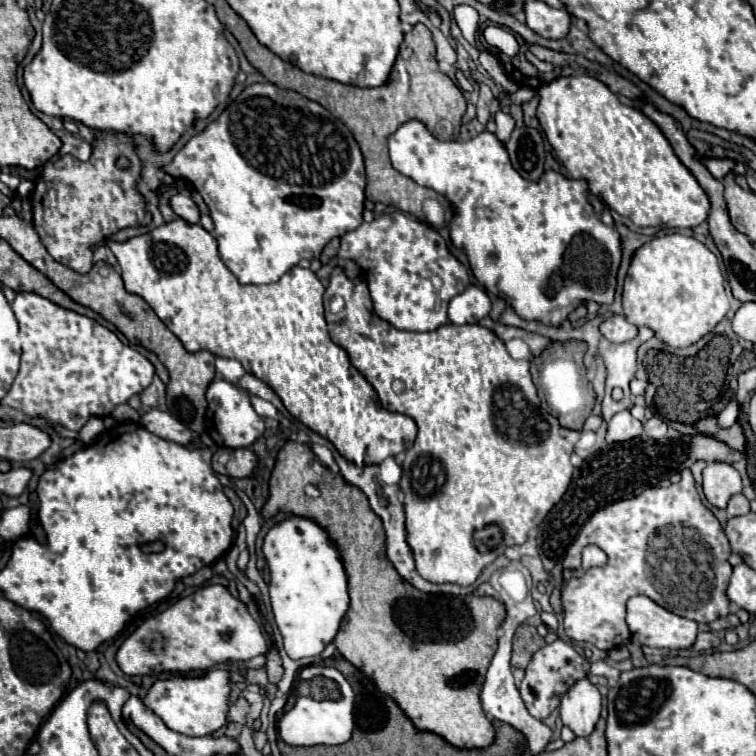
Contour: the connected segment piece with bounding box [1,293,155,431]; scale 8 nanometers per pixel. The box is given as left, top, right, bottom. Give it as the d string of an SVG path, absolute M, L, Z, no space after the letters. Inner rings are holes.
M17 293L11 307L21 331L25 333L25 343L21 353L21 369L9 393L1 399L1 405L21 409L31 417L47 417L53 423L79 431L89 417L111 415L117 405L127 403L133 395L141 393L151 383L155 369L149 359L143 357L139 351L131 349L129 345L121 343L121 339L113 331L109 331L95 319L63 309L37 293Z

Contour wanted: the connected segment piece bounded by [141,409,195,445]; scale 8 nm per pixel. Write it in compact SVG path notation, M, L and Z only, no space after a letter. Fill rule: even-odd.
M149 409L147 413L141 415L141 425L155 433L161 439L167 441L175 441L179 445L189 445L193 443L195 435L189 427L185 427L181 421L177 421L173 415L169 415L167 411L159 411L159 409Z

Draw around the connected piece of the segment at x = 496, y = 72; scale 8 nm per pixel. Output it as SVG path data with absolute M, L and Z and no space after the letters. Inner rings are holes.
M483 51L483 53L481 53L481 63L479 63L479 65L481 65L499 85L503 85L503 89L505 89L507 93L513 93L513 91L519 89L519 85L507 77L507 73L503 71L503 67L501 67L501 63L497 61L495 55Z

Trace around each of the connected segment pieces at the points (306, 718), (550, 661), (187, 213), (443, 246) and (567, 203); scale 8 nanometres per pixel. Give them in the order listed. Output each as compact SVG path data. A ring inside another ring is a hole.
M321 697L315 701L315 705L295 705L279 719L279 735L289 745L341 745L351 739L351 733L353 733L353 707L349 697L339 699L339 715L337 703L331 701L329 697Z
M555 639L553 643L547 643L543 645L535 655L533 659L529 661L527 665L527 671L525 671L525 679L521 681L519 685L519 691L521 691L521 699L527 707L527 711L537 717L537 719L547 719L551 715L553 709L559 707L561 703L561 697L569 691L569 687L587 677L587 671L589 671L589 661L585 657L581 657L573 645L565 643L563 639Z
M177 193L177 195L171 197L169 205L171 205L171 209L173 209L181 219L185 219L185 221L189 221L189 223L199 223L199 209L197 209L197 205L191 201L189 195Z
M395 211L395 213L385 213L377 217L371 223L363 223L357 229L341 235L341 249L339 257L353 259L363 271L363 277L369 283L371 299L373 299L373 309L375 313L389 321L393 327L403 329L403 331L433 331L447 323L447 303L451 297L459 295L469 285L469 275L467 269L453 257L453 253L447 247L447 241L433 229L427 227L425 223L417 221L413 215Z
M413 119L403 123L389 137L393 167L423 187L443 193L455 209L451 221L451 241L467 253L477 281L495 295L501 295L523 319L561 325L563 319L581 303L597 301L611 305L617 285L617 267L621 261L619 233L601 223L587 201L587 183L567 179L547 171L539 183L527 183L509 161L505 147L493 133L479 133L471 141L439 141L429 129Z

